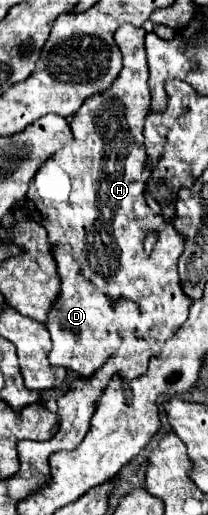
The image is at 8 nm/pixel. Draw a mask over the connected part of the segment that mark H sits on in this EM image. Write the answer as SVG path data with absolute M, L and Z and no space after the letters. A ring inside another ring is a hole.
M123 24L115 32L115 44L123 54L123 70L119 78L111 84L109 90L95 94L85 100L85 104L75 112L69 126L73 128L73 142L55 152L35 174L27 192L27 208L31 210L31 218L41 224L51 244L63 246L69 244L73 248L73 256L79 262L83 276L103 294L107 294L113 302L129 300L135 302L141 310L141 324L137 330L137 338L149 348L153 356L159 356L167 336L179 328L187 316L191 306L191 298L183 292L177 274L177 262L185 248L185 238L175 230L173 222L165 220L163 214L155 212L145 202L145 148L143 148L143 122L147 112L147 104L151 102L151 92L147 86L149 66L145 58L143 38L145 30L133 24ZM149 232L157 234L157 244L153 252L147 256L143 250L143 240Z

